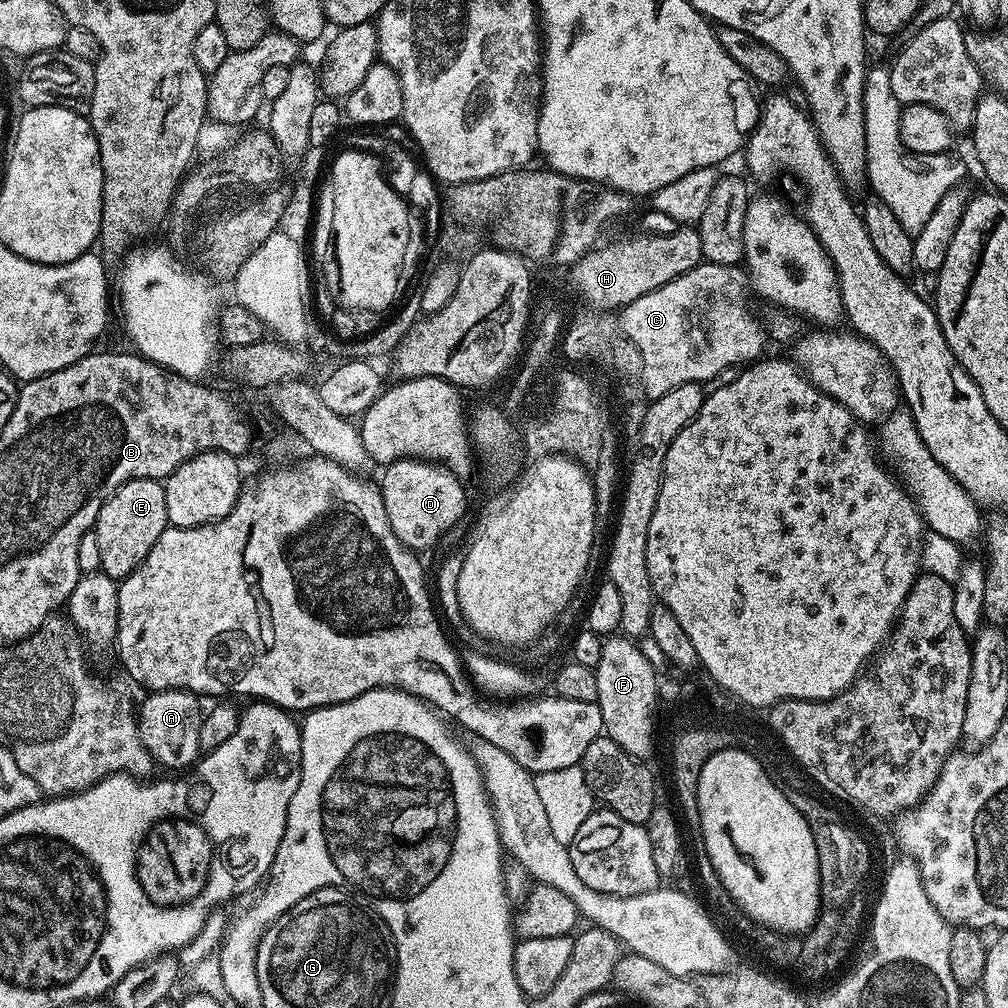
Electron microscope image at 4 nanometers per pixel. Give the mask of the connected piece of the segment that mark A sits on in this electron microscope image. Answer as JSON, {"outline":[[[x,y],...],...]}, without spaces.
{"outline":[[[184,689],[152,692],[147,696],[137,711],[137,724],[147,752],[157,765],[162,764],[166,768],[191,767],[201,753],[198,730],[201,729],[204,710],[200,708],[199,697]]]}

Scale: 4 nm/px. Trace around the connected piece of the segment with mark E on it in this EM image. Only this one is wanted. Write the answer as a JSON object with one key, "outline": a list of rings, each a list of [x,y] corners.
{"outline":[[[127,480],[104,503],[102,510],[98,510],[94,531],[101,559],[99,571],[111,580],[125,580],[144,561],[146,554],[150,554],[154,542],[162,538],[169,526],[163,483],[159,480]]]}

